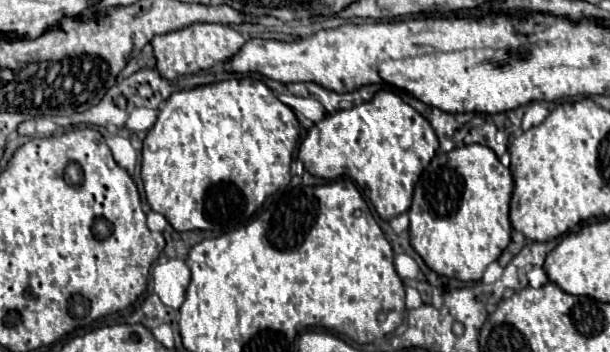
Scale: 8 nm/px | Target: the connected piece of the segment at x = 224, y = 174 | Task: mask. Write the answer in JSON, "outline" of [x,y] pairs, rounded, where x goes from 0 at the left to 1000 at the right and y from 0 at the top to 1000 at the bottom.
{"outline":[[[379,222],[379,227],[366,227],[366,233],[352,233],[352,239],[336,239],[336,244],[323,244],[303,261],[284,261],[277,273],[277,284],[270,290],[270,301],[261,318],[261,335],[254,347],[254,358],[244,369],[241,392],[234,398],[234,460],[231,460],[231,506],[238,523],[238,551],[241,551],[241,574],[248,585],[251,602],[261,602],[274,619],[274,631],[290,653],[290,659],[303,659],[303,653],[356,653],[356,659],[375,659],[385,648],[395,648],[402,631],[408,631],[418,608],[418,597],[434,574],[438,557],[444,557],[448,545],[454,545],[461,528],[470,528],[477,511],[474,494],[474,472],[480,455],[480,426],[485,426],[490,395],[490,347],[480,324],[480,313],[474,301],[467,301],[464,290],[454,284],[454,273],[421,222]]]}

